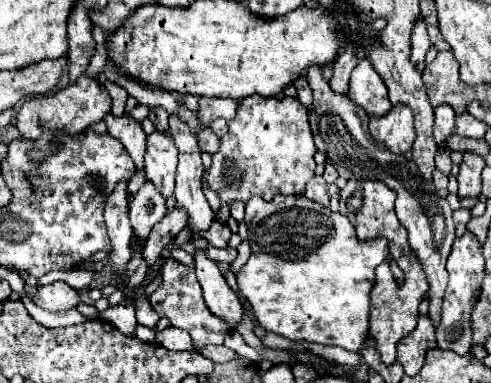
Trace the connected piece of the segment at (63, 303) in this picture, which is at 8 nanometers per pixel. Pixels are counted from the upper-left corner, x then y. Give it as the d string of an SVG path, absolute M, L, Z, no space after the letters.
M56 281L52 285L38 287L32 301L34 305L48 311L66 311L66 309L74 309L80 299L78 299L76 289L72 289L64 281Z

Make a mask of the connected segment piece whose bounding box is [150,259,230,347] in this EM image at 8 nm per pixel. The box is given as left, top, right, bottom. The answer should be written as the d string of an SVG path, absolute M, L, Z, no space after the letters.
M166 259L162 265L162 283L160 287L150 295L150 305L160 317L168 317L172 327L184 329L192 335L194 347L204 347L204 345L222 345L226 333L230 331L224 321L218 317L212 317L208 313L208 307L204 305L202 299L202 289L200 283L196 281L196 273L192 267L186 267L174 259Z

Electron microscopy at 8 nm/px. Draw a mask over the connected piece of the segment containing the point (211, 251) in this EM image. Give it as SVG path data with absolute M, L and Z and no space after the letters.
M212 245L206 247L206 257L210 257L216 263L232 263L236 259L236 249L226 247L226 249L216 249Z

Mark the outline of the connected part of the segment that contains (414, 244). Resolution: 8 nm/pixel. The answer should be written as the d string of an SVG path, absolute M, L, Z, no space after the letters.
M310 65L306 71L308 85L312 87L312 105L308 109L308 121L312 127L316 149L326 155L326 161L332 163L340 177L344 179L378 179L386 183L392 191L396 191L396 215L400 223L408 231L410 247L416 251L422 269L428 277L430 289L426 297L430 299L430 317L434 325L438 325L440 319L440 307L444 289L448 283L448 271L446 271L446 259L450 255L452 243L456 239L454 235L454 221L452 221L452 209L446 199L436 195L436 189L432 181L424 179L416 167L414 161L408 161L404 155L394 155L386 149L380 141L376 141L368 131L368 115L362 107L358 107L354 101L350 101L348 95L334 93L330 89L330 83L322 77L322 69L318 65Z

